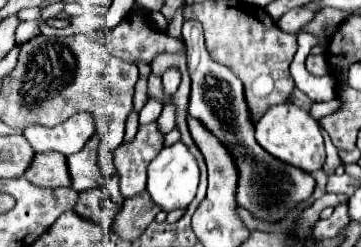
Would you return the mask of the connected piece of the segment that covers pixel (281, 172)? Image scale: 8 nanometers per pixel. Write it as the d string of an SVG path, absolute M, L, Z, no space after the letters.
M189 20L183 24L183 40L187 46L187 70L191 76L191 94L189 94L189 114L203 120L207 130L213 132L235 156L239 164L239 188L237 200L241 208L251 210L255 216L265 220L279 220L287 210L295 210L295 204L309 198L315 188L315 180L299 170L275 160L271 154L263 152L253 136L253 124L247 120L247 104L243 100L241 80L225 66L211 60L203 42L203 28L199 22Z

